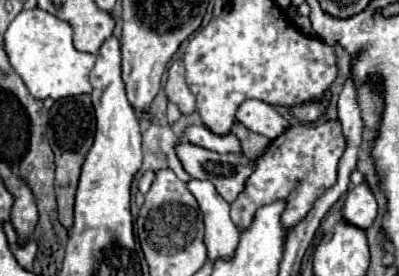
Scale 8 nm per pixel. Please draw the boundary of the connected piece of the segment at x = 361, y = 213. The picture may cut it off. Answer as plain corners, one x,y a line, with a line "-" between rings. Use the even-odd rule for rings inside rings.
360,184
354,190
350,190
340,210
340,218
346,224
354,224
356,228
362,228
362,230
366,230
374,222
376,214
378,214
378,206
376,206
374,194
366,184

